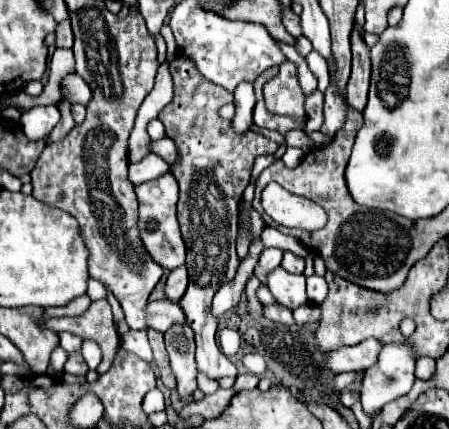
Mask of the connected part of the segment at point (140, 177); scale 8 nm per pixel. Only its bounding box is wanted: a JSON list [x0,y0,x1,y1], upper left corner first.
[130,154,170,184]

